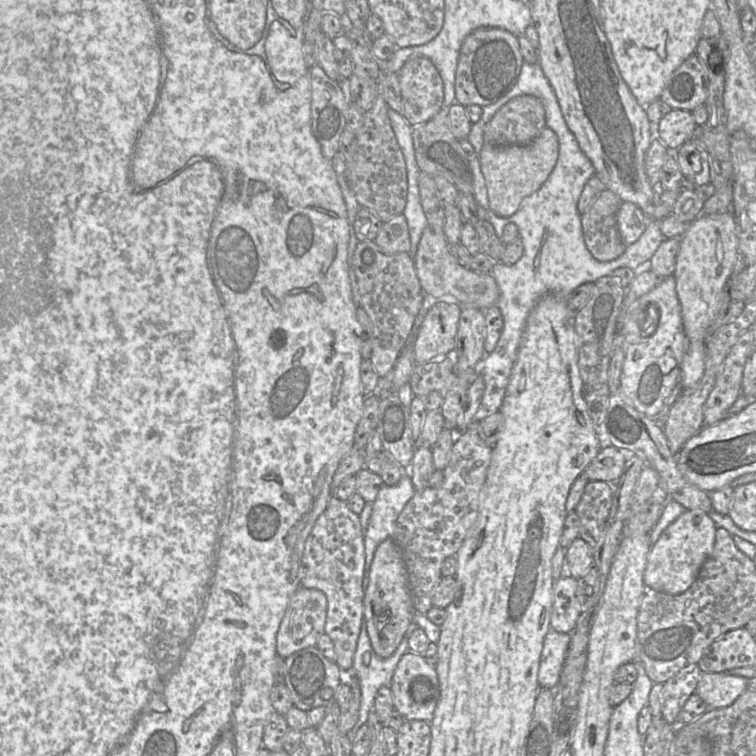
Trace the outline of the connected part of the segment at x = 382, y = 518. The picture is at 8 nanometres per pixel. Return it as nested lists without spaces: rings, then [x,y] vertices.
[[[406,473],[402,479],[394,486],[383,485],[380,489],[376,500],[372,504],[372,514],[368,526],[364,533],[364,546],[365,546],[365,569],[363,587],[366,590],[370,580],[370,569],[374,559],[374,554],[384,540],[393,537],[394,527],[396,521],[405,508],[406,504],[415,495],[416,490],[413,486],[410,475]]]

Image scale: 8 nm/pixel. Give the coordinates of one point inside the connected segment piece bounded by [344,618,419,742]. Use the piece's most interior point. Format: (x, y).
(371, 672)

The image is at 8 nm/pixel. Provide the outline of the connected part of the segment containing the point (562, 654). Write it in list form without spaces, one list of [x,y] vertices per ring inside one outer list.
[[[550,628],[544,638],[538,670],[541,688],[551,689],[557,685],[567,654],[570,633],[559,633]]]

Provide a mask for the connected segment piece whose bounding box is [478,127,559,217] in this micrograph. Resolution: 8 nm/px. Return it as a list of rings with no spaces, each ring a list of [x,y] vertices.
[[[544,127],[540,134],[525,146],[496,146],[484,143],[478,157],[489,200],[489,208],[497,216],[509,217],[522,200],[536,192],[547,180],[558,159],[558,138],[553,130]]]

